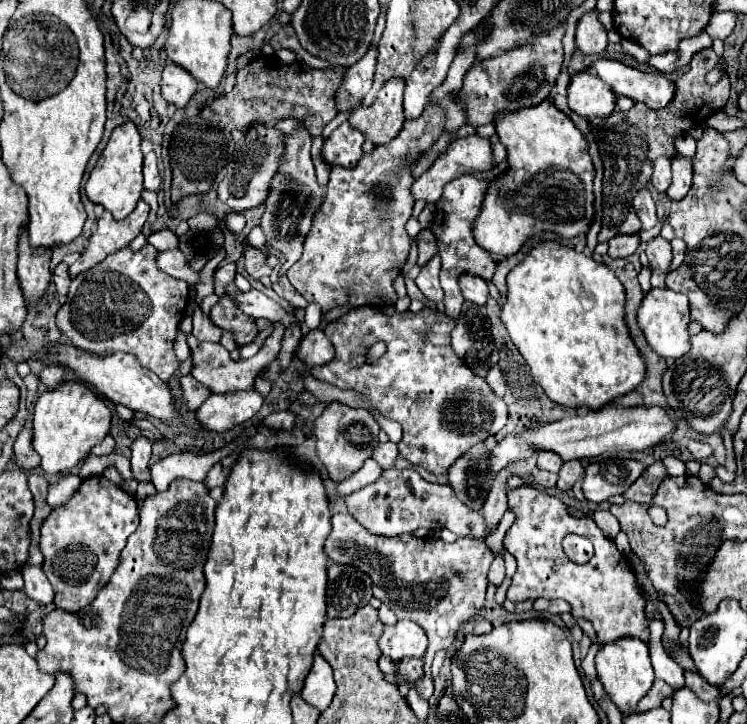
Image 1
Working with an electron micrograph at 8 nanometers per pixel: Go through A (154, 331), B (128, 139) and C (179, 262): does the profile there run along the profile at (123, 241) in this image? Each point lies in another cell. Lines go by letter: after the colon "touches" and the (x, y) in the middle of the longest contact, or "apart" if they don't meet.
A: touches (100, 261)
B: touches (125, 216)
C: apart

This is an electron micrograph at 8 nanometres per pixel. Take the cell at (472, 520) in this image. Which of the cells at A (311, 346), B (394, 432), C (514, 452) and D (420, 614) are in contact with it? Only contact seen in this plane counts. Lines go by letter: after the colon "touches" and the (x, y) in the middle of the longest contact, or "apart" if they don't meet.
A: apart
B: apart
C: apart
D: touches (372, 532)

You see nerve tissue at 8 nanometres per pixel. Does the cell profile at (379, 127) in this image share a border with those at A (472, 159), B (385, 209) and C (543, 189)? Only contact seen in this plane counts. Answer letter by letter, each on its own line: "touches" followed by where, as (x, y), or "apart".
A: apart
B: touches (394, 137)
C: apart

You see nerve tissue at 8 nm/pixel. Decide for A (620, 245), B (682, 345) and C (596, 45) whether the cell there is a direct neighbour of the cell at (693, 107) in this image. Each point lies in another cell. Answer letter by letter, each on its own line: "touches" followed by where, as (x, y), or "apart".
A: touches (622, 233)
B: apart
C: apart

